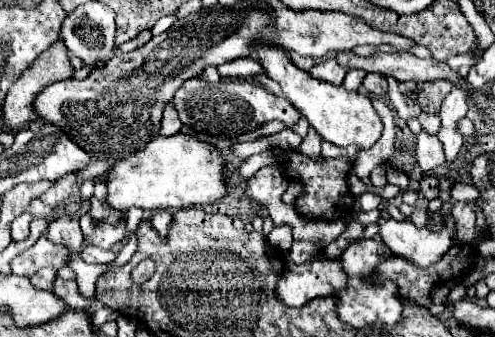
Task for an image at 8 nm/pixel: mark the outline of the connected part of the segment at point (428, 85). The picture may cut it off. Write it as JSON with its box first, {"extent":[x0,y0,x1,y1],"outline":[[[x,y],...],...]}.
{"extent":[418,79,452,113],"outline":[[[444,79],[426,82],[422,85],[420,97],[418,97],[418,105],[422,111],[426,113],[438,113],[440,111],[440,103],[452,89],[452,83]]]}

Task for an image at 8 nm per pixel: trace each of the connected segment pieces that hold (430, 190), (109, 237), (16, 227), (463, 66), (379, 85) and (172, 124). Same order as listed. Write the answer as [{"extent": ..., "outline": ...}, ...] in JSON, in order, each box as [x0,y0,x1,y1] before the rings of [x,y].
[{"extent":[420,175,440,201],"outline":[[[426,175],[426,177],[420,181],[420,191],[422,191],[422,195],[424,195],[428,201],[436,199],[438,193],[440,193],[438,177],[434,177],[434,175]]]},{"extent":[80,215,124,249],"outline":[[[84,215],[80,219],[80,229],[84,235],[84,241],[88,245],[96,245],[96,247],[104,247],[110,249],[114,243],[118,243],[124,237],[124,223],[118,225],[108,225],[108,223],[94,223],[94,219],[90,215]]]},{"extent":[12,211,32,241],"outline":[[[24,211],[20,217],[14,219],[14,223],[12,223],[12,241],[24,241],[28,237],[30,221],[32,221],[32,213],[28,213],[28,211]]]},{"extent":[448,55,476,75],"outline":[[[472,55],[450,57],[450,59],[448,59],[448,65],[452,65],[452,69],[454,69],[454,71],[458,71],[460,75],[466,75],[466,73],[468,73],[468,69],[470,69],[472,65],[476,65],[476,57],[472,57]]]},{"extent":[362,73,388,97],"outline":[[[368,73],[362,81],[364,89],[370,93],[370,95],[376,95],[376,97],[386,97],[388,95],[388,81],[384,75],[378,75],[378,73]]]},{"extent":[160,103,182,135],"outline":[[[168,103],[166,109],[164,109],[160,133],[162,133],[162,135],[174,135],[174,133],[180,131],[180,127],[182,127],[182,123],[180,123],[180,119],[178,119],[178,113],[174,111],[174,105]]]}]

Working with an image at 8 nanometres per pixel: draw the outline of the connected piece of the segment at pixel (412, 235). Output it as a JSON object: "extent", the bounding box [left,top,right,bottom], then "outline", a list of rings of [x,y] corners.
{"extent":[380,217,456,267],"outline":[[[444,217],[444,229],[420,229],[412,221],[394,221],[394,219],[380,219],[380,237],[392,249],[394,255],[414,263],[416,267],[430,267],[446,255],[450,245],[456,237],[454,217]]]}

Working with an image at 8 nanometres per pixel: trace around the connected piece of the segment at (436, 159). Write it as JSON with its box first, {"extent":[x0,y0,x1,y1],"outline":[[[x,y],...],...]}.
{"extent":[414,131,446,173],"outline":[[[420,131],[418,135],[414,135],[414,143],[416,143],[418,167],[420,167],[422,173],[446,165],[444,149],[442,149],[442,143],[440,143],[440,139],[436,135]]]}

